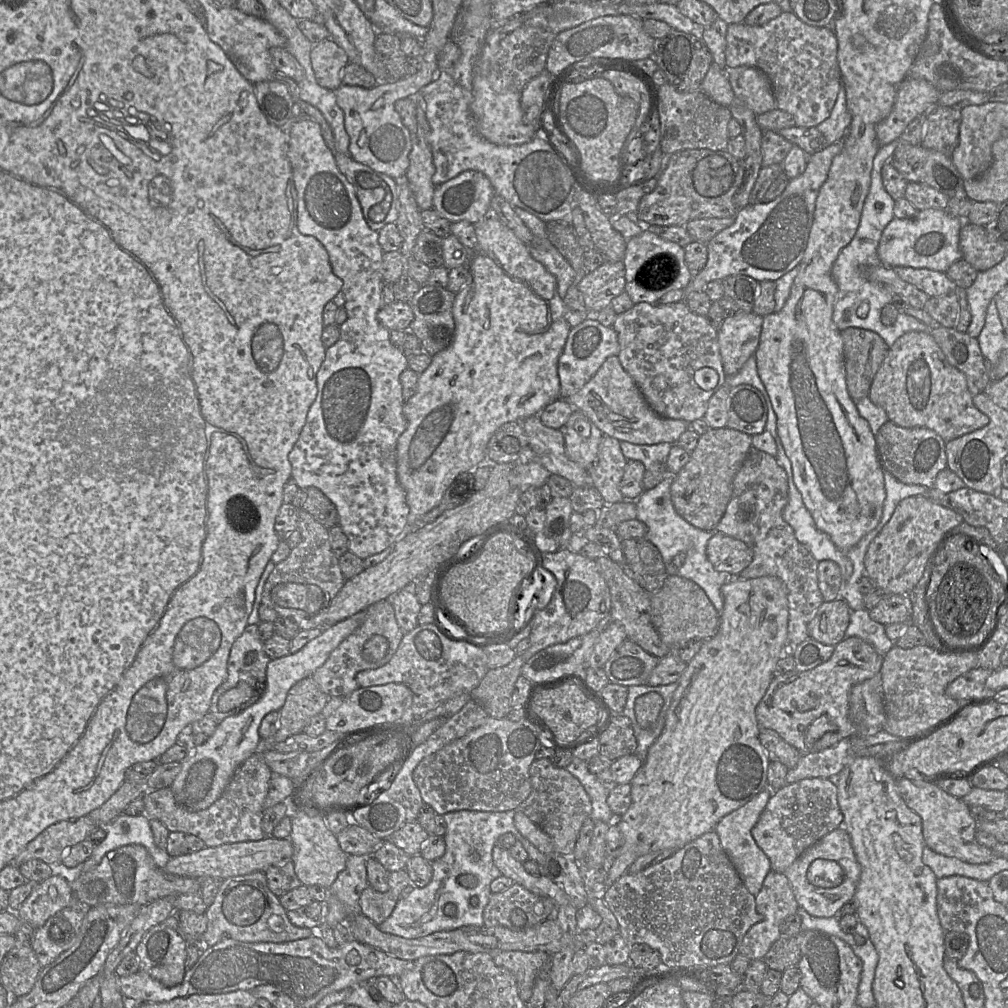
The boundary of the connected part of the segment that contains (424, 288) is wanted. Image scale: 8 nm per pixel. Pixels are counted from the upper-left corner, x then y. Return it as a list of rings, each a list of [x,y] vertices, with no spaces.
[[[421,285],[410,300],[414,318],[409,326],[409,331],[420,340],[423,352],[430,356],[447,348],[454,338],[453,305],[455,294],[445,287]]]

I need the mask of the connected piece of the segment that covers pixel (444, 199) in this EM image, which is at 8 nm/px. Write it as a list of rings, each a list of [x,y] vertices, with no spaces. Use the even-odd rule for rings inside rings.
[[[466,170],[436,186],[432,208],[450,222],[466,220],[474,224],[482,219],[490,210],[490,201],[493,195],[494,188],[490,180],[483,173],[475,170]]]

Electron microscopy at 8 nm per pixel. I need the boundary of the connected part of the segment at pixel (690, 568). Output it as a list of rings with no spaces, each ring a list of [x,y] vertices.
[[[668,475],[654,488],[644,491],[636,500],[637,518],[647,527],[645,539],[651,542],[660,551],[665,565],[670,565],[674,556],[679,553],[686,554],[686,561],[682,567],[678,569],[678,575],[682,578],[692,580],[699,585],[706,593],[710,602],[720,614],[724,607],[724,599],[721,592],[721,587],[728,581],[732,581],[734,577],[726,572],[715,570],[708,560],[706,547],[708,541],[715,534],[714,530],[704,531],[694,527],[681,517],[675,510],[670,487],[674,476]]]

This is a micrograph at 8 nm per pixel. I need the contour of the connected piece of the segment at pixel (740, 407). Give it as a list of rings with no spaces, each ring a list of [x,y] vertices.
[[[741,384],[730,388],[727,427],[749,435],[764,432],[767,405],[763,394],[754,386]]]

